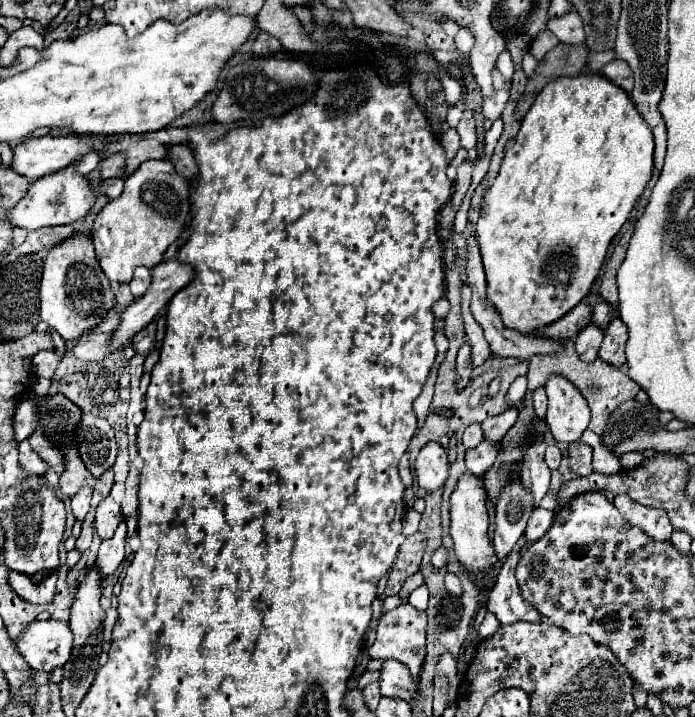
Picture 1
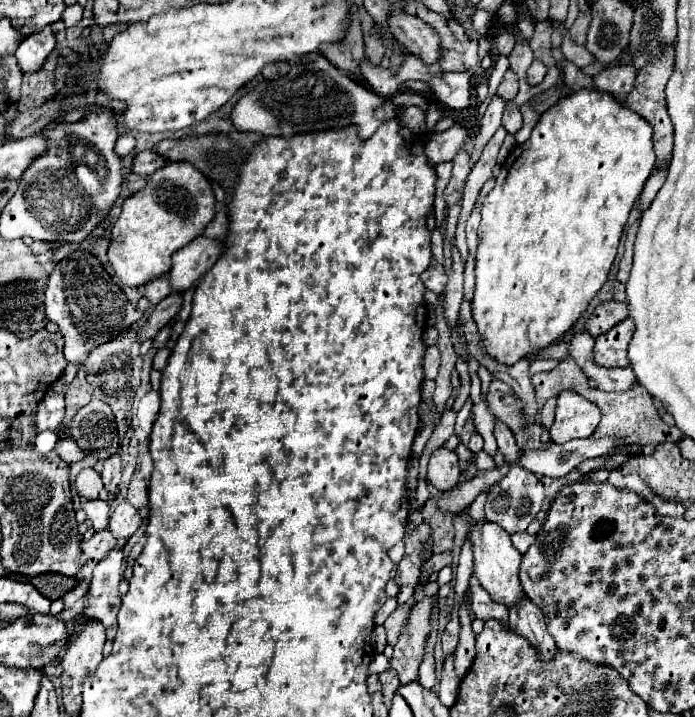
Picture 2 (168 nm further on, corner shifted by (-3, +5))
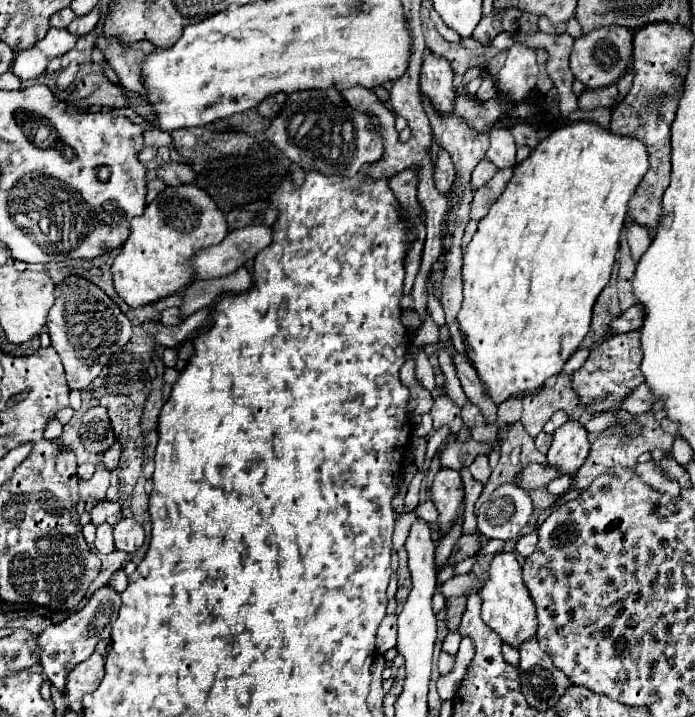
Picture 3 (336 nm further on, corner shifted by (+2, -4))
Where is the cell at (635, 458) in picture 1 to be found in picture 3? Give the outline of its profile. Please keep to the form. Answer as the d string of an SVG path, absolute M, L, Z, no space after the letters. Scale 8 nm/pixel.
M557 477L555 481L551 481L549 485L547 485L547 489L553 493L553 495L563 495L569 487L571 487L571 481L573 481L573 477Z

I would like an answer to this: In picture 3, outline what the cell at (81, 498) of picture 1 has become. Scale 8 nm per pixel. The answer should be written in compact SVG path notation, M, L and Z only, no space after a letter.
M103 523L97 525L97 533L95 533L95 549L99 553L111 553L115 549L113 545L113 527Z

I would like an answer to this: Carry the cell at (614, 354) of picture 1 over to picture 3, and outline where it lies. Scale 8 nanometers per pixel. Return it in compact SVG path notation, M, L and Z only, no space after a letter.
M639 331L613 335L603 343L599 343L595 349L591 349L585 365L573 373L573 387L593 415L609 409L619 409L615 403L621 401L625 395L629 395L633 387L643 383L643 373L639 371L639 363L641 363Z

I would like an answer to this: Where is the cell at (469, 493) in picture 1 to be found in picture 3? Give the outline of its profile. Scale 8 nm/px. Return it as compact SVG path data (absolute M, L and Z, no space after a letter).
M495 553L489 561L487 573L483 577L483 587L479 589L479 597L483 599L481 605L481 617L483 621L509 645L517 647L525 639L533 637L537 631L537 619L535 619L535 605L525 589L525 583L521 579L521 565L515 557L515 553Z

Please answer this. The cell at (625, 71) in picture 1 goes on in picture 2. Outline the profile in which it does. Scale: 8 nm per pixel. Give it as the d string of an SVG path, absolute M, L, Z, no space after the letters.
M616 64L616 66L604 68L594 78L594 84L596 84L598 90L614 96L616 100L624 100L624 96L628 96L628 92L632 90L634 78L636 78L636 68L634 66Z

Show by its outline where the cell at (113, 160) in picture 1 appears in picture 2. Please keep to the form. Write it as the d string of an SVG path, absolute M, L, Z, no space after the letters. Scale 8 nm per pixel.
M144 150L140 152L136 158L134 158L134 172L140 174L140 176L148 176L148 174L154 174L156 170L164 168L168 164L168 160L152 150Z

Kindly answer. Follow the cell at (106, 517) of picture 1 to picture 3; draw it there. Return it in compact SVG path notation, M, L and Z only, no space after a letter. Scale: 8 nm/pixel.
M121 519L113 527L113 539L115 539L115 549L125 551L125 553L133 553L143 545L145 531L135 519Z

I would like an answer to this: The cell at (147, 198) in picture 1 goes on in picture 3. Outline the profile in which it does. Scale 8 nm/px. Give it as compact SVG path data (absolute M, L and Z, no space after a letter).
M195 183L165 187L157 199L145 207L143 215L133 217L131 221L129 237L111 265L115 291L131 307L155 303L161 297L177 293L193 279L187 261L195 251L221 243L225 235L225 215L203 189Z

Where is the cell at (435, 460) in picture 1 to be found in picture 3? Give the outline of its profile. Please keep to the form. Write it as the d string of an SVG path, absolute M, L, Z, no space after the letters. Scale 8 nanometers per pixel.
M439 469L431 485L431 501L439 509L439 527L445 533L459 513L459 503L463 501L463 483L455 469Z

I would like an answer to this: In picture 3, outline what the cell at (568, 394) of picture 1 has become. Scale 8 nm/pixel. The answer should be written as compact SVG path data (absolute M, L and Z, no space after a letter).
M567 421L553 433L553 443L547 453L547 463L561 469L565 475L577 473L589 455L589 433L579 421Z

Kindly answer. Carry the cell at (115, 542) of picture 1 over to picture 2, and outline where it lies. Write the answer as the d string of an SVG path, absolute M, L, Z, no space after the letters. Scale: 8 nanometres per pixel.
M114 548L96 568L94 568L94 578L88 590L88 600L84 604L84 610L66 626L68 632L68 642L78 634L78 626L84 622L100 622L106 628L108 640L116 636L118 622L116 614L122 604L122 596L118 592L118 584L124 576L122 570L124 556L120 548Z

